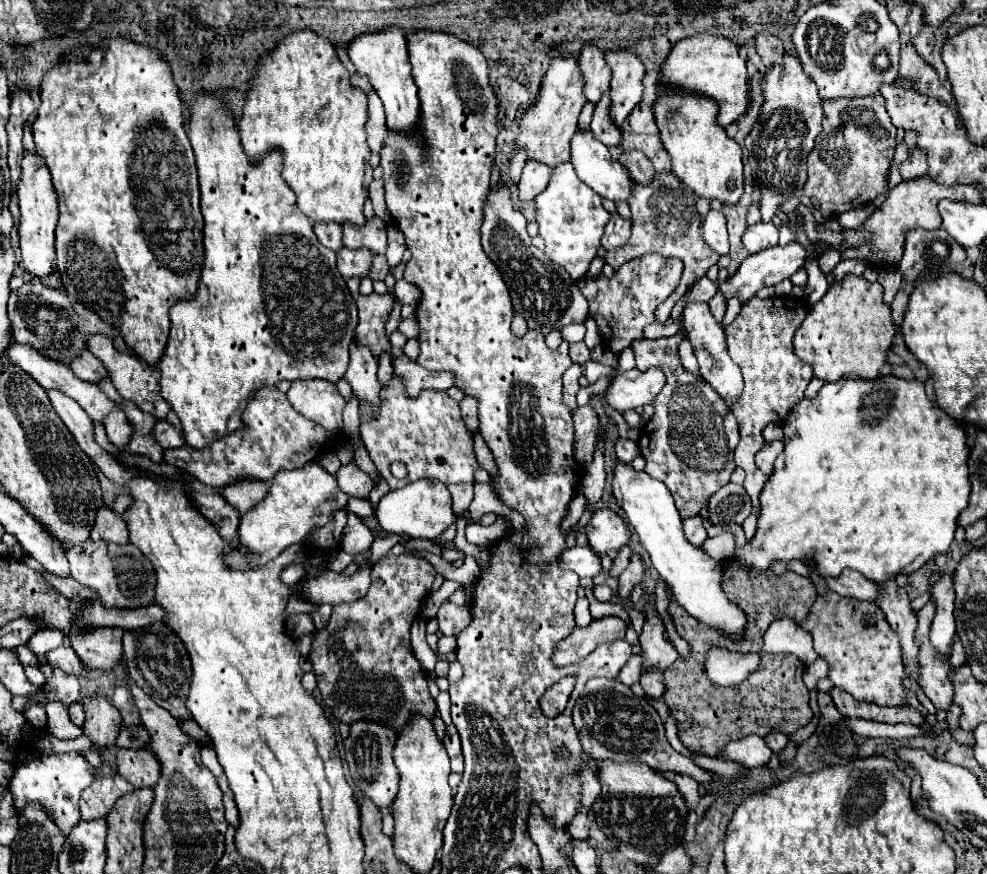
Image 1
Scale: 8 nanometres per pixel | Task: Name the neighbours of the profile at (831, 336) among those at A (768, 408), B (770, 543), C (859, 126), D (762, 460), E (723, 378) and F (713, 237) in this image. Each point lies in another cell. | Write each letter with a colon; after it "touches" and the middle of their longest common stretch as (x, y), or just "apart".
A: touches (793, 346)
B: touches (852, 376)
C: apart
D: apart
E: apart
F: apart

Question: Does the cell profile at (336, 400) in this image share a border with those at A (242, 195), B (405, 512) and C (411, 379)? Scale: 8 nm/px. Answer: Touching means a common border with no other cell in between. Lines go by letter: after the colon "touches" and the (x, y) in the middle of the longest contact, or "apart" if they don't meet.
A: touches (314, 378)
B: apart
C: apart

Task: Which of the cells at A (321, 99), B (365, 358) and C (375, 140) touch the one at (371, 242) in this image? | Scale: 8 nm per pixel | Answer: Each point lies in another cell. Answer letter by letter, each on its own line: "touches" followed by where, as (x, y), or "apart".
A: touches (354, 224)
B: apart
C: apart

